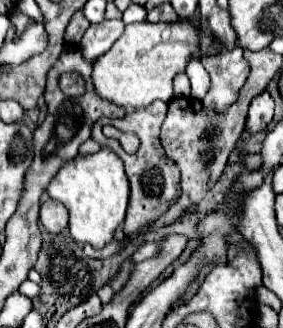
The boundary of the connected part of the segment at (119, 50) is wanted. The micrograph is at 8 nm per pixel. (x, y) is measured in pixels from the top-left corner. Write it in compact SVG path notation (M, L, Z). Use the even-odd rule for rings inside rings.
M138 22L126 26L124 34L114 42L114 46L102 54L92 70L92 84L100 98L114 102L124 108L146 108L154 100L170 102L172 94L172 78L178 72L184 72L188 58L196 52L200 56L200 40L198 30L188 22Z

